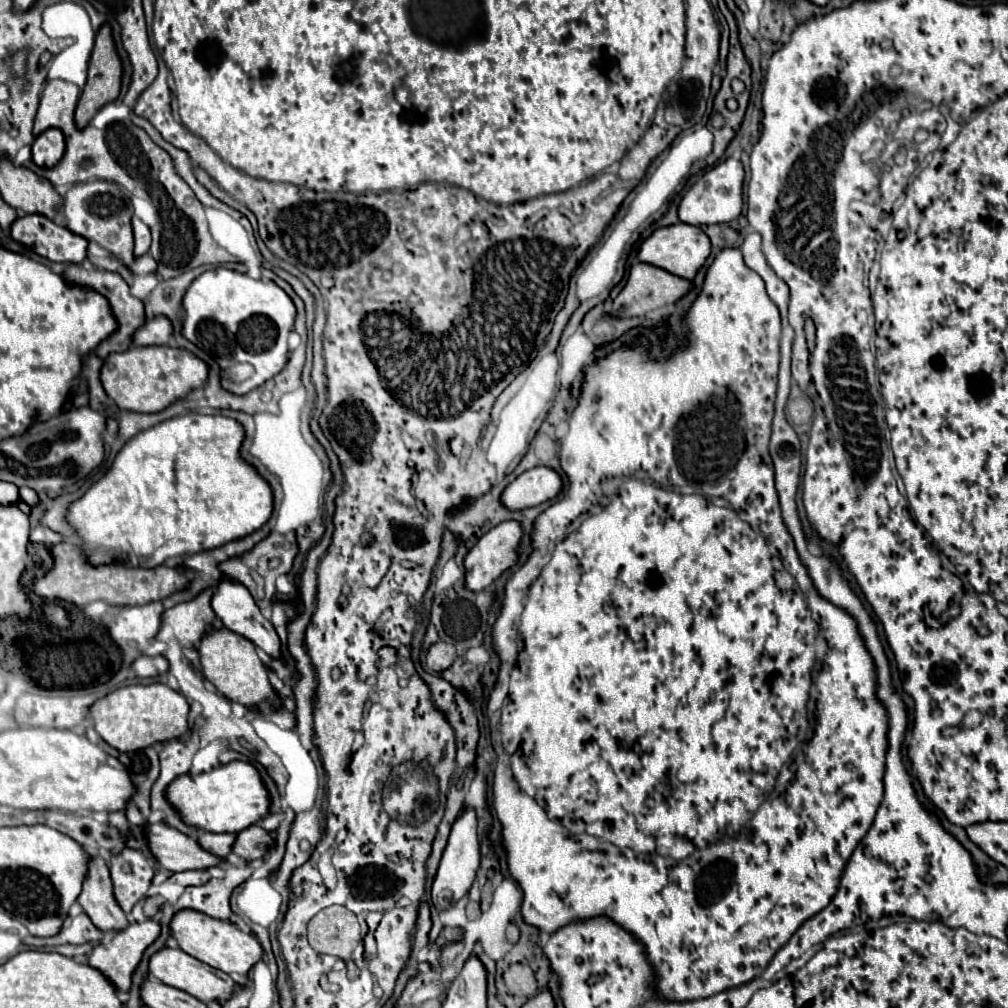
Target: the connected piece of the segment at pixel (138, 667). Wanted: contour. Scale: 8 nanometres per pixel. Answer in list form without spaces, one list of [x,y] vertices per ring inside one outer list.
[[[140,656],[134,664],[132,664],[134,672],[140,678],[150,678],[150,676],[162,676],[168,672],[168,662],[162,656]]]

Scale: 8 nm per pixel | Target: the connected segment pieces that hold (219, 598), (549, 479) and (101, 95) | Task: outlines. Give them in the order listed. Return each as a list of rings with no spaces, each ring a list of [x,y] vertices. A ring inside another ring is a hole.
[[[222,580],[222,582],[218,584],[218,588],[216,588],[214,598],[212,598],[212,608],[214,608],[216,616],[222,620],[222,624],[224,624],[228,630],[232,630],[232,632],[248,638],[248,640],[254,642],[258,648],[262,648],[270,658],[280,658],[280,656],[282,656],[282,652],[280,652],[280,638],[278,638],[274,626],[270,624],[270,620],[266,620],[266,618],[262,616],[260,608],[258,608],[256,602],[250,598],[250,592],[248,592],[244,586],[238,586],[238,584],[232,582],[232,580]]]
[[[536,466],[520,474],[502,492],[502,504],[510,510],[524,510],[556,498],[562,490],[562,476],[548,466]]]
[[[104,24],[96,34],[96,44],[88,68],[88,82],[78,100],[76,108],[78,128],[84,128],[104,104],[118,98],[120,84],[122,62],[112,40],[112,28],[110,24]]]

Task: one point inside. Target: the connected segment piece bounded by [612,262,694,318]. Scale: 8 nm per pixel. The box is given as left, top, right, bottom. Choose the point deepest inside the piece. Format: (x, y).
(649, 287)

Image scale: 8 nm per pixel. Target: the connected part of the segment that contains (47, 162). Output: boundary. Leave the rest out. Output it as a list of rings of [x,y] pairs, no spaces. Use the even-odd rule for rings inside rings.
[[[44,130],[34,146],[32,146],[32,160],[42,166],[42,168],[52,168],[60,162],[60,158],[64,156],[66,144],[64,144],[64,134],[62,130]]]

